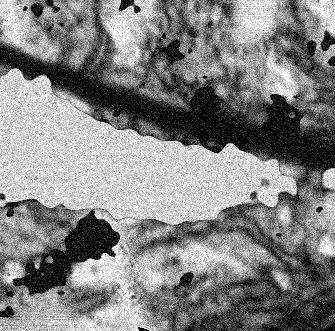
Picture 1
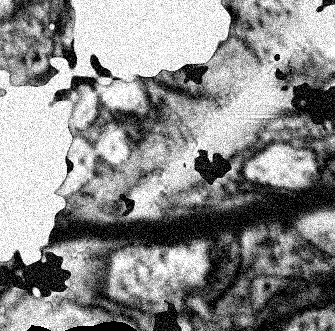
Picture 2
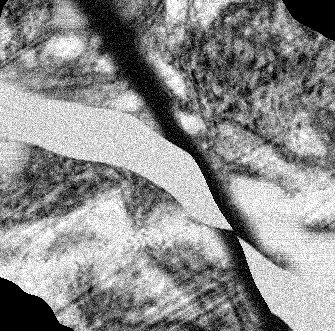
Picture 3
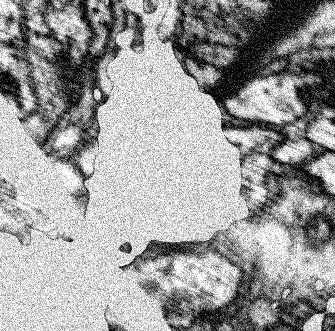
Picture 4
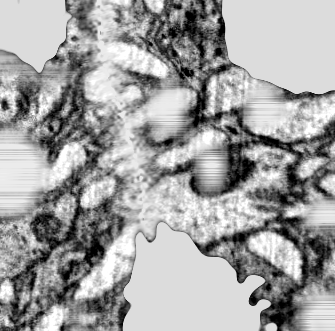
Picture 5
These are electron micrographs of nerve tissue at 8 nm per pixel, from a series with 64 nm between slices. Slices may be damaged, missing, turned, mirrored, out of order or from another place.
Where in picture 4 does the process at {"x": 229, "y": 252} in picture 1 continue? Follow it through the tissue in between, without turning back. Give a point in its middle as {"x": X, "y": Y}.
{"x": 176, "y": 290}

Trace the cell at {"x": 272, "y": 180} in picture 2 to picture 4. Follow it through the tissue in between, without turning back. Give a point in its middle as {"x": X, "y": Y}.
{"x": 275, "y": 100}

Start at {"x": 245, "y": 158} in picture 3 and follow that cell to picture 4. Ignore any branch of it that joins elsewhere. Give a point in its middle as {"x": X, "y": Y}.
{"x": 322, "y": 22}

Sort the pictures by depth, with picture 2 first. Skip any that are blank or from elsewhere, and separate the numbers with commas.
2, 4, 5, 3, 1

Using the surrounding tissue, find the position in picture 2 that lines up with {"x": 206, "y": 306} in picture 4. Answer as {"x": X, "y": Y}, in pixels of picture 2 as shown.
{"x": 200, "y": 291}

